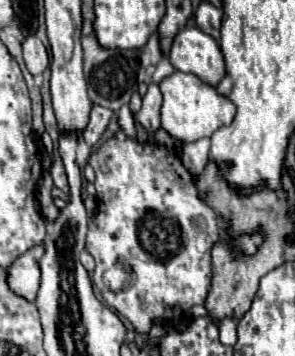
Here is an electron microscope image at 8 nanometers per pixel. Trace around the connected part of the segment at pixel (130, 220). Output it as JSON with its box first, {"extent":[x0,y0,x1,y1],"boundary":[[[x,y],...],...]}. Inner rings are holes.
{"extent":[86,138,218,334],"boundary":[[[110,138],[92,156],[90,166],[96,172],[96,216],[90,218],[86,250],[96,260],[96,270],[92,280],[100,290],[104,302],[114,308],[120,316],[128,318],[138,334],[148,334],[156,320],[176,324],[184,320],[194,304],[204,304],[210,288],[210,250],[218,242],[218,216],[212,206],[208,206],[194,184],[192,174],[184,168],[182,160],[160,144],[140,144],[138,140]],[[118,262],[130,264],[134,272],[132,286],[124,290],[112,290],[104,282],[104,272]]]}

